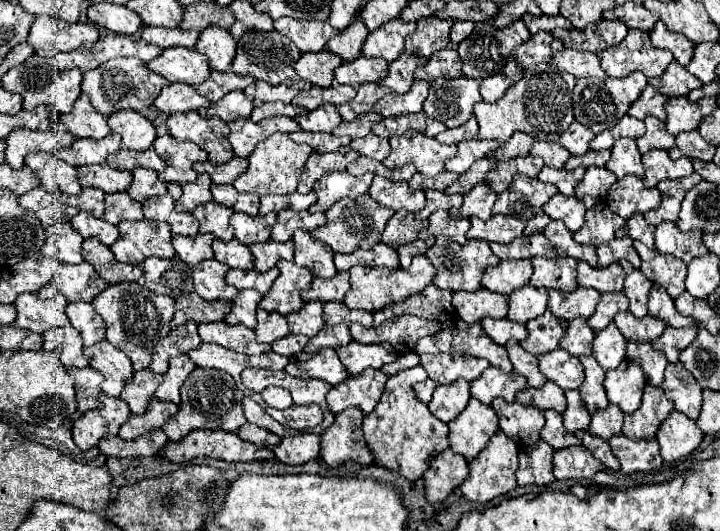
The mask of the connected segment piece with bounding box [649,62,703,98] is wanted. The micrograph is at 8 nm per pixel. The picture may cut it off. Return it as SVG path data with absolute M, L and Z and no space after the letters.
M677 62L669 64L669 68L663 72L663 76L659 78L651 78L649 84L659 90L661 94L673 98L673 96L687 96L693 88L701 88L703 84L689 74L683 66L679 66Z

